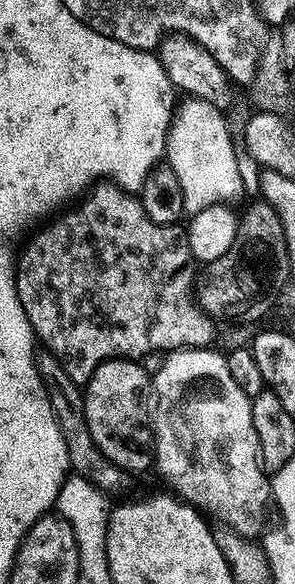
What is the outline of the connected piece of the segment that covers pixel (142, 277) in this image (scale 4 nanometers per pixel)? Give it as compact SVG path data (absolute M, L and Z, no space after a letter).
M112 184L94 185L88 191L84 201L80 203L82 206L78 210L70 209L68 212L65 212L70 212L70 214L62 213L60 217L53 220L58 220L58 222L50 221L44 228L38 229L28 239L28 241L30 240L29 247L22 254L20 251L19 257L17 258L17 295L23 304L23 312L27 316L27 320L33 326L36 341L40 345L41 342L45 345L42 347L57 359L60 366L67 372L67 376L71 376L73 383L79 387L84 387L89 377L95 372L95 368L99 368L99 364L106 362L109 358L145 360L148 354L153 354L156 350L161 350L160 352L172 352L186 348L205 348L212 343L209 341L213 338L213 326L215 326L215 322L214 319L210 318L209 315L203 313L197 307L194 292L195 274L194 271L189 271L191 259L184 229L177 224L171 226L155 224L155 220L151 220L147 216L147 212L143 212L140 201L134 195L132 198L129 194L132 193L128 189Z

